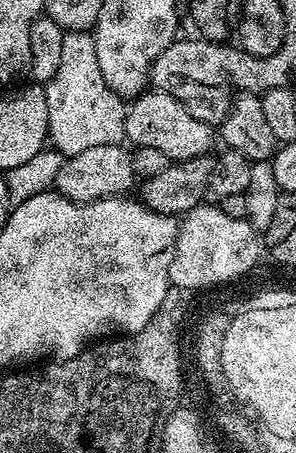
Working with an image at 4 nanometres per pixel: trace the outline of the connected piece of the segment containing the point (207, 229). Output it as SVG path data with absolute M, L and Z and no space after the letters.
M203 202L192 208L180 221L177 242L173 245L173 265L169 268L172 285L178 288L183 284L209 284L244 271L256 255L258 235L248 219L230 218L219 206Z

